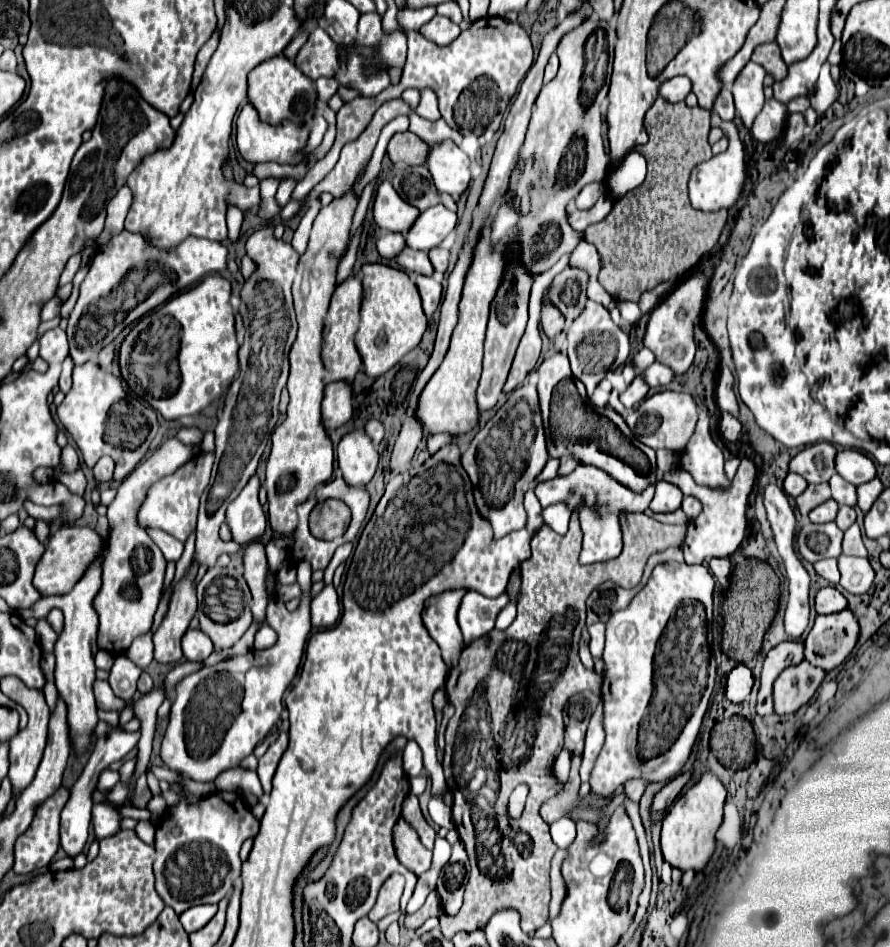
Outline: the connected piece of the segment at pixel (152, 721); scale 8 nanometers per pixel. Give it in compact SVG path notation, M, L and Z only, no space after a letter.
M165 685L159 689L153 689L151 693L143 695L139 701L135 701L135 717L141 719L142 731L139 739L139 763L135 775L141 775L147 769L150 755L152 752L152 743L154 739L157 709L165 699Z

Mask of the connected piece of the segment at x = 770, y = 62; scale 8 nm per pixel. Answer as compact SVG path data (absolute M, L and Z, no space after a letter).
M773 41L773 43L763 43L763 45L757 45L751 59L759 65L765 67L767 73L771 73L775 77L775 81L781 81L781 77L785 77L785 61L781 57L781 51L779 51L779 45Z

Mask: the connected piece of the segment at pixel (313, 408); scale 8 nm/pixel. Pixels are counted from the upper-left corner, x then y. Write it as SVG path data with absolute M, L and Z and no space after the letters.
M351 191L341 199L333 199L327 207L321 207L313 223L309 247L305 255L301 255L297 277L293 283L299 333L289 353L291 373L287 389L291 401L287 407L285 421L271 435L271 455L267 459L265 479L269 497L269 525L275 533L281 535L291 535L295 531L297 517L289 517L289 513L293 513L297 505L305 503L311 491L319 483L329 481L333 473L333 443L327 437L325 427L321 425L321 397L325 389L321 367L321 329L331 295L335 291L335 271L339 265L339 257L349 241L349 227L355 207L357 199Z

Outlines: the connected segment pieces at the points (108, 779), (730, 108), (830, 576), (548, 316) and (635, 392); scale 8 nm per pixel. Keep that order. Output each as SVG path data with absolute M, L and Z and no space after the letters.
M106 769L100 774L97 789L100 791L110 790L119 782L119 772Z
M723 87L713 103L713 111L721 117L721 121L731 121L735 117L735 105L733 105L733 95L727 87Z
M821 559L817 561L815 565L815 571L827 579L831 585L837 585L839 583L839 569L837 569L837 559Z
M549 303L543 305L543 317L541 317L543 331L549 339L555 339L555 335L565 331L565 319L561 317L561 311Z
M637 375L637 377L633 379L633 383L627 387L627 391L621 393L621 403L623 403L625 407L635 407L635 405L639 405L639 403L647 397L647 391L649 391L649 387L647 387L645 381Z

